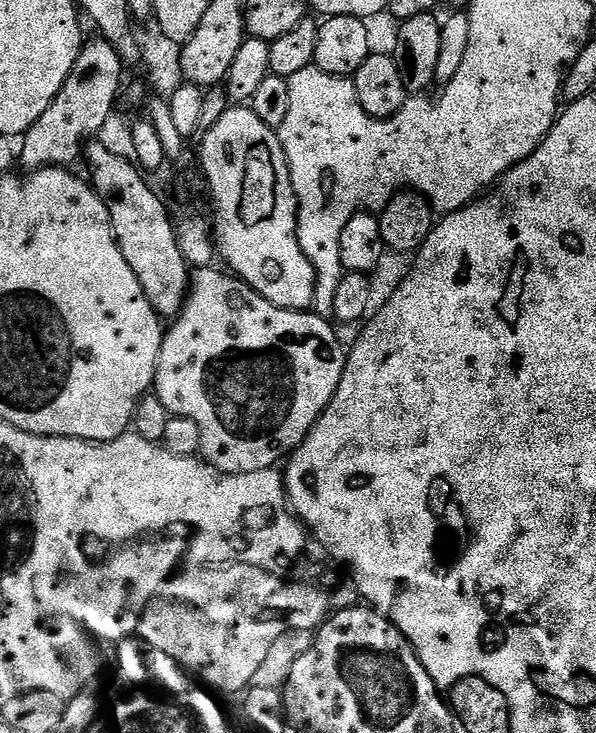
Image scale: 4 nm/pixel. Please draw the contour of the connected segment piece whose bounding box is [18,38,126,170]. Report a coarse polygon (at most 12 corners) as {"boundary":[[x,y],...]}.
{"boundary":[[89,39],[24,133],[25,169],[72,166],[99,137],[126,67]]}

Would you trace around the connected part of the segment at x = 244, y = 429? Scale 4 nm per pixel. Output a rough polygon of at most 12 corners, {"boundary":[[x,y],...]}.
{"boundary":[[191,273],[154,395],[233,476],[340,389],[325,317]]}

